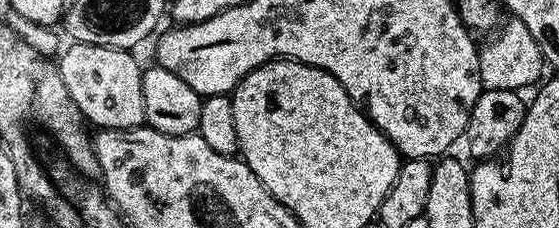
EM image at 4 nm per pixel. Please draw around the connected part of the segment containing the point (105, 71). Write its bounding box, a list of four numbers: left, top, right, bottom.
[59,44,145,129]

